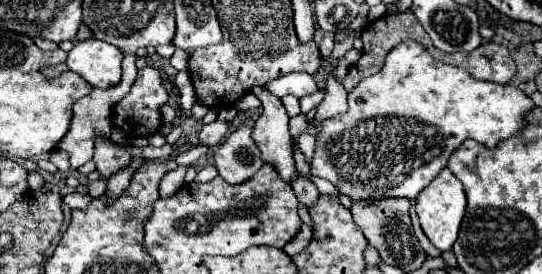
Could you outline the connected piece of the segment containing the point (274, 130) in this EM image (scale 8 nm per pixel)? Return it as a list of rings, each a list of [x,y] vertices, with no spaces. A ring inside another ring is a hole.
[[[261,86],[251,90],[263,106],[263,112],[253,128],[253,138],[261,148],[261,156],[265,162],[273,164],[285,182],[293,180],[295,160],[293,160],[293,144],[289,136],[289,116],[285,106],[277,96],[267,92]]]

